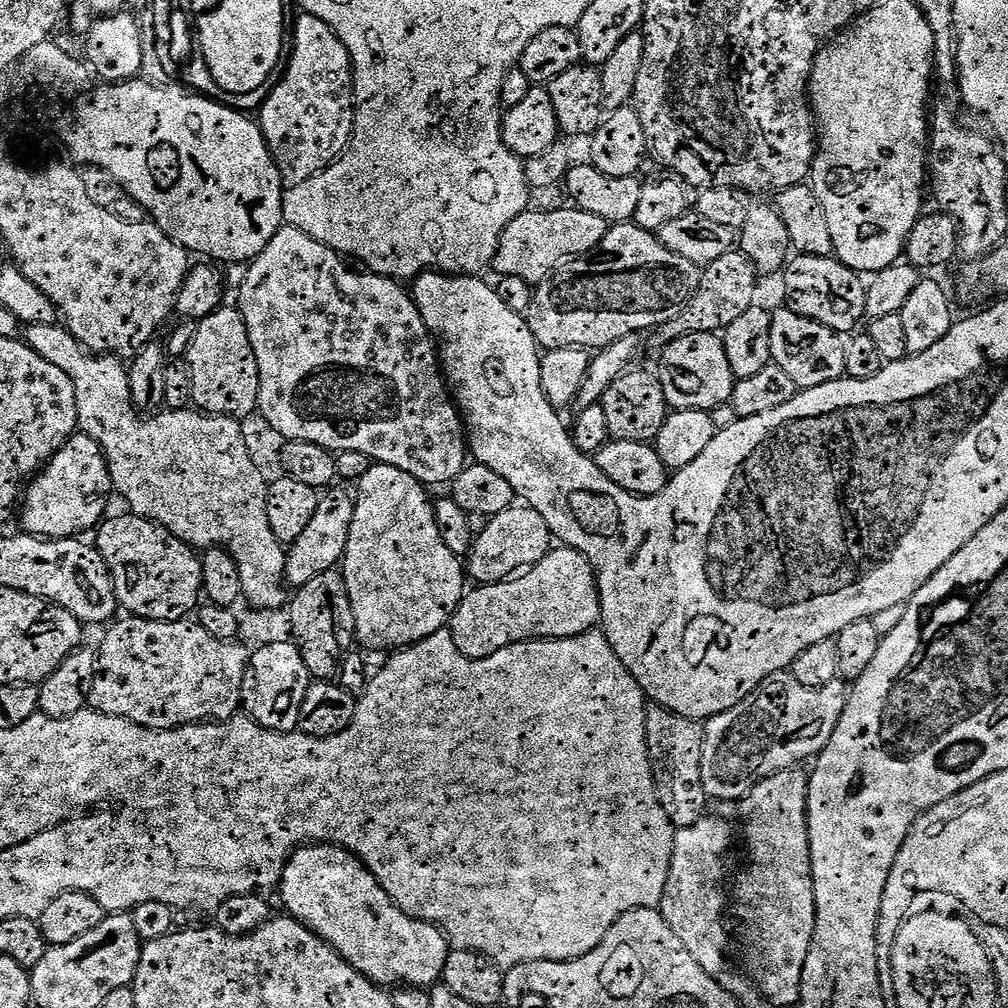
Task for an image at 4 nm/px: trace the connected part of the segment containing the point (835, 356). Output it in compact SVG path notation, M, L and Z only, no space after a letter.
M787 306L772 312L770 348L774 363L794 378L797 389L822 386L841 379L846 373L846 344L841 333L793 312Z

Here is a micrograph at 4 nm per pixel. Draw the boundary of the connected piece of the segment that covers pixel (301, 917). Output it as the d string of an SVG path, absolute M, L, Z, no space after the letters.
M315 842L297 848L284 867L279 892L287 915L321 936L375 984L428 990L441 983L450 951L448 937L435 924L407 916L353 852Z

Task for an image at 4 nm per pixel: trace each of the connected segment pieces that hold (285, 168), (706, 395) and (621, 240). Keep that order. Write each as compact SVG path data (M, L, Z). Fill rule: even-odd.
M307 14L297 17L296 29L290 32L290 55L283 69L284 77L265 98L258 115L264 141L280 168L285 189L302 186L306 178L314 178L344 155L356 125L352 58L342 38L322 18Z
M715 332L686 334L663 349L658 375L666 394L669 409L675 411L702 411L711 413L729 403L737 379L730 368L723 339Z
M635 222L613 224L594 251L567 261L552 273L547 283L535 289L526 319L541 349L599 350L610 346L610 342L618 342L618 338L626 338L626 334L647 333L647 328L655 330L682 314L698 290L701 271L701 265L662 246L657 233L647 232Z

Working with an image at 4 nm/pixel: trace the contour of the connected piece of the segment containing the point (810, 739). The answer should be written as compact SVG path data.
M785 670L763 680L738 706L703 721L704 793L713 801L739 802L766 778L819 756L842 718L848 693L843 679L817 688L802 686L791 671Z

